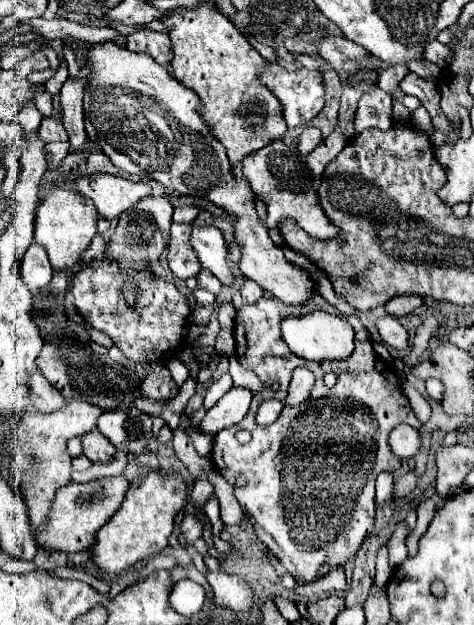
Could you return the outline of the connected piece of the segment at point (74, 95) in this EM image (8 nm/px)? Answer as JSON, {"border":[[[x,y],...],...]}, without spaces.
{"border":[[[83,70],[79,72],[77,78],[69,78],[59,92],[59,102],[61,102],[61,112],[63,112],[61,124],[69,134],[71,152],[83,146],[87,140],[85,126],[83,126],[83,94],[87,86],[87,72],[89,70]]]}

